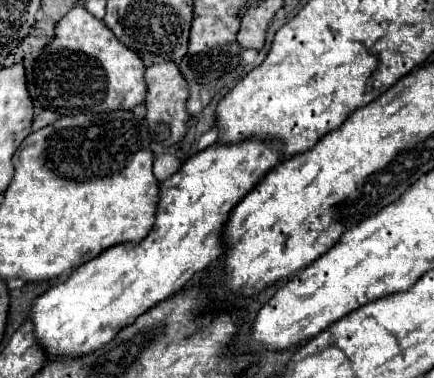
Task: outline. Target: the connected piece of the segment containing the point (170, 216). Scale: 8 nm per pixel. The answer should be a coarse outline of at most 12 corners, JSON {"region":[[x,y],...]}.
{"region":[[211,145],[159,187],[155,225],[29,307],[79,359],[223,253],[231,209],[279,161]]}

